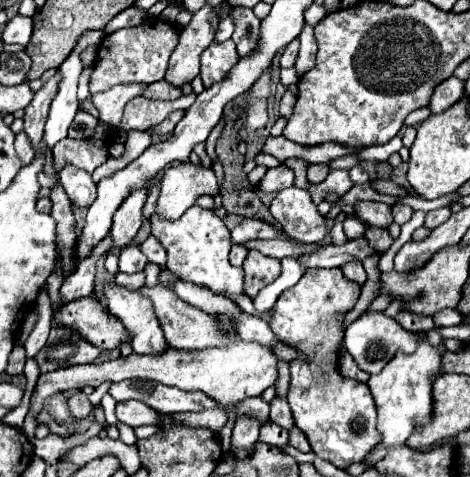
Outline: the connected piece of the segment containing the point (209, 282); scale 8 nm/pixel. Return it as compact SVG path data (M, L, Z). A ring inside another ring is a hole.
M192 206L178 220L166 220L158 214L152 214L150 222L152 222L152 236L156 236L168 252L166 268L174 276L178 276L180 280L190 280L200 286L208 286L214 292L242 294L244 270L234 268L228 262L228 252L232 248L230 232L212 210Z

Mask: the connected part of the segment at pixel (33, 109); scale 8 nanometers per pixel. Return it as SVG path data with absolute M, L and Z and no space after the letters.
M56 72L48 82L44 82L44 86L34 94L32 104L28 104L26 108L26 116L24 116L24 132L28 132L28 138L32 140L32 146L36 148L36 144L40 144L40 136L44 132L44 120L48 116L50 104L58 92L60 86L60 72Z

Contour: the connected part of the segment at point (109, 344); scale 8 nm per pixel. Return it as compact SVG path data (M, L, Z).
M96 296L64 304L62 310L56 312L54 324L68 324L76 328L88 342L102 350L116 350L120 344L132 340L132 334L124 328L124 324L112 316Z

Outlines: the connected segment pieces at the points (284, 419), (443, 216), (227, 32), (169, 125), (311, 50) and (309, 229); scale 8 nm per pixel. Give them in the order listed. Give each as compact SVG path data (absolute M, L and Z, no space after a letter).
M274 398L270 402L270 420L282 428L292 428L294 420L292 420L292 410L286 398Z
M444 206L444 208L438 208L438 210L432 210L432 212L428 212L426 214L426 228L430 228L430 230L434 230L434 228L438 228L440 224L444 224L448 218L452 216L452 210L450 210L450 206Z
M226 16L220 20L218 24L218 32L216 32L216 40L228 40L234 32L234 22L232 22L232 16Z
M182 110L172 112L172 116L168 116L162 124L158 124L158 128L154 128L152 132L156 132L156 134L170 134L170 132L174 130L174 126L180 122L180 116L184 116L184 112L182 112Z
M304 24L300 32L300 54L296 58L296 72L298 76L304 76L304 72L312 70L314 60L316 60L316 38L314 38L314 28L310 24Z
M288 188L278 192L270 204L270 212L292 240L322 242L330 234L326 218L320 216L306 190Z

